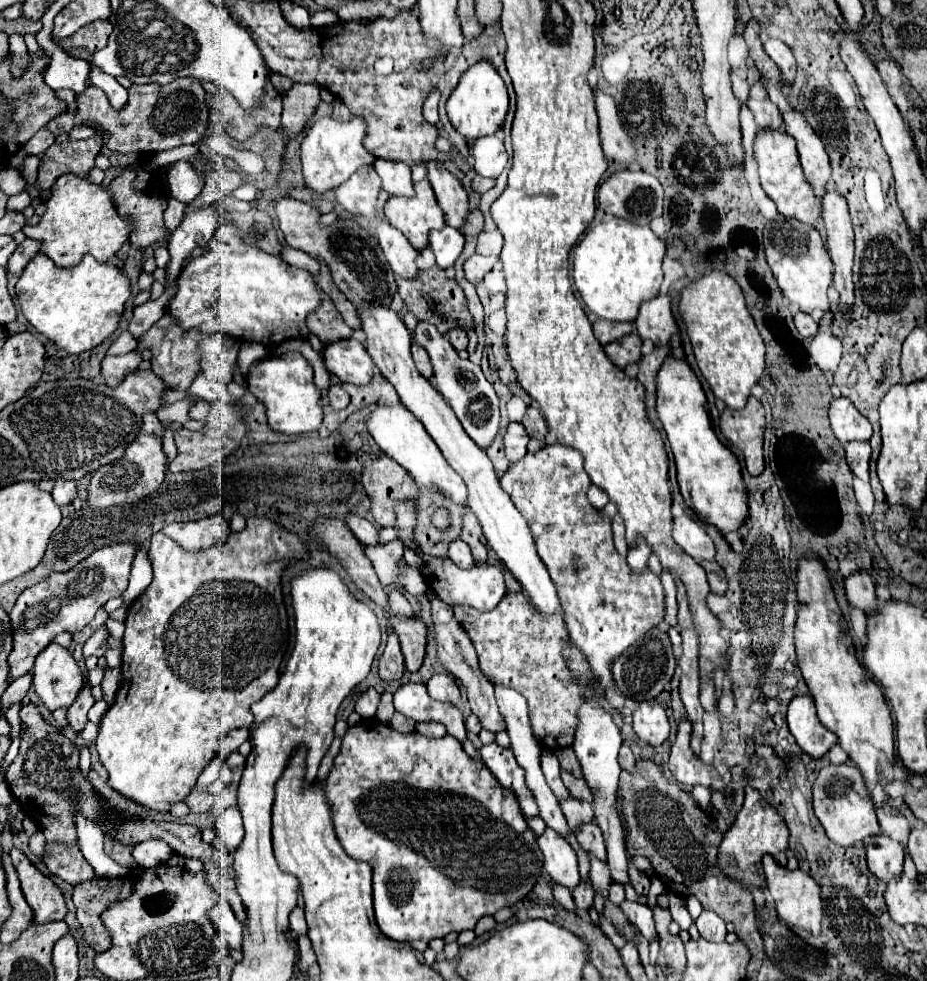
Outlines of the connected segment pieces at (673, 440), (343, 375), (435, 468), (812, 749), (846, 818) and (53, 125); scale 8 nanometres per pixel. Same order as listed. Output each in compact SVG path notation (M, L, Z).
M667 357L657 373L657 413L675 455L679 489L697 517L725 535L739 531L747 521L747 487L741 477L739 459L717 439L705 405L703 387L687 361Z
M353 337L323 345L321 357L329 375L337 377L339 381L347 381L355 385L367 385L371 381L373 361L367 355L361 341Z
M397 403L397 405L375 405L375 407L371 407L371 413L367 415L367 431L371 433L375 443L381 447L381 451L387 453L389 457L393 457L401 467L405 467L419 485L435 487L459 505L463 505L467 501L467 487L465 487L463 479L443 459L439 447L435 445L431 435L425 431L423 423L405 405Z
M811 695L793 697L787 709L787 723L797 745L813 759L823 757L839 741L837 735L817 719Z
M829 765L823 767L813 785L813 809L817 819L827 831L827 837L843 847L861 843L865 837L879 835L879 821L875 815L875 805L867 791L865 779L859 769L851 765Z
M177 77L169 85L131 85L129 103L123 111L109 107L107 97L101 89L89 87L77 97L77 113L61 113L47 127L53 135L69 133L77 123L89 123L107 133L107 147L115 153L157 153L161 149L173 149L177 145L197 143L203 139L209 121L209 109L205 105L205 91L201 81L195 77Z

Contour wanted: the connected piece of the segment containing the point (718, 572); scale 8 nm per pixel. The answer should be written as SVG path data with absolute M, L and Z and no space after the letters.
M701 561L701 567L707 571L709 589L717 595L723 595L727 591L727 581L725 581L725 573L719 567L719 563L717 561Z

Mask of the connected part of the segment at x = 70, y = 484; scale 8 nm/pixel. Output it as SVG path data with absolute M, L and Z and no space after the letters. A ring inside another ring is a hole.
M57 479L53 489L51 489L51 497L57 501L57 505L65 505L71 503L71 499L77 495L77 485L75 481L65 481L65 479Z

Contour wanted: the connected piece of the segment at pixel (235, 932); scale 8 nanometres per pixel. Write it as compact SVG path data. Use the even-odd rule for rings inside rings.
M219 899L209 911L207 911L209 921L215 925L217 933L233 947L241 949L241 939L243 939L243 925L235 919L235 913L229 905L227 899Z

